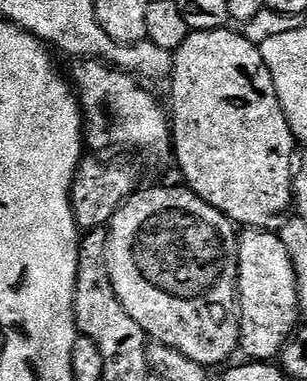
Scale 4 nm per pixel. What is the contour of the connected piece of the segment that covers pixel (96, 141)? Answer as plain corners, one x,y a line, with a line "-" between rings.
79,59
74,62
75,70
69,73
69,81
73,86
83,111
83,124
85,126
85,145
91,149
111,149
114,145
124,145
127,149
136,149
144,153
151,161
163,161
172,156
173,138
171,135
171,122
168,114
155,102
155,97
136,78
129,73
122,73
120,69
112,69
101,61

